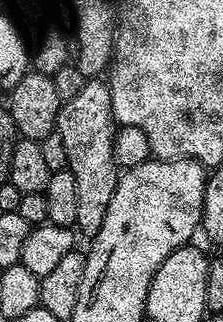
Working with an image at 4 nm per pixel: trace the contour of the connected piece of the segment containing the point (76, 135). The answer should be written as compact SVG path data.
M91 78L74 98L62 101L57 131L65 142L67 167L77 180L77 218L74 227L80 237L94 238L105 222L105 213L119 185L121 169L115 162L117 121L113 114L111 86L106 79Z

